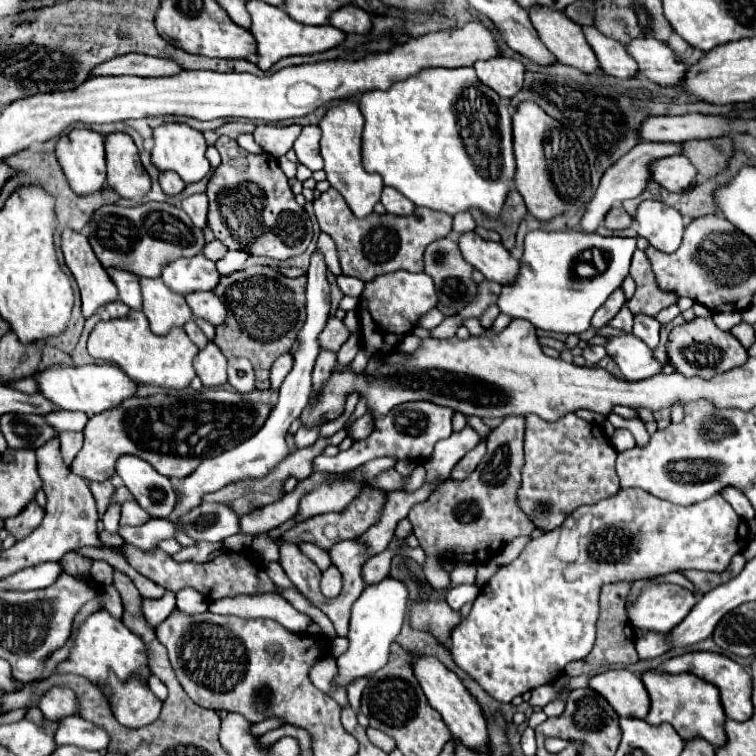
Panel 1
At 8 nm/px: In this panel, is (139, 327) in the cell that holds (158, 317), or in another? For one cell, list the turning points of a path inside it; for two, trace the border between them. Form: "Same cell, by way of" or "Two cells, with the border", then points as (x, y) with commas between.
Two cells, with the border (142, 311), (149, 321), (150, 329), (155, 334), (164, 336), (173, 328), (183, 327)

